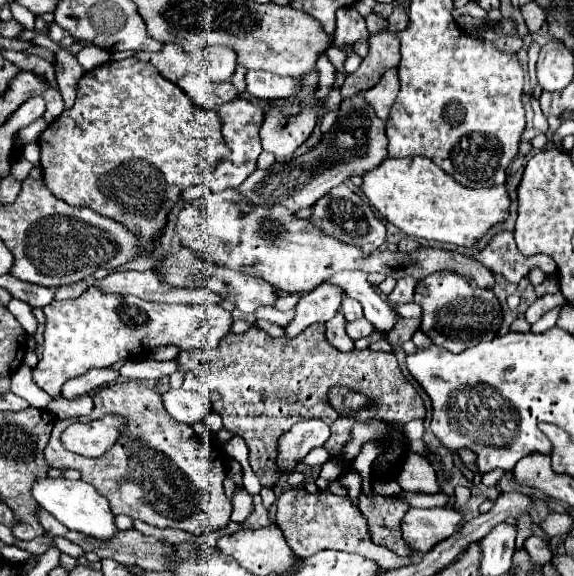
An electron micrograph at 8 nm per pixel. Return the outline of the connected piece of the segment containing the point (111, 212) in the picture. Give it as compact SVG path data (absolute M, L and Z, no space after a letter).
M127 58L127 60L119 60L119 62L105 62L93 70L89 70L81 82L79 82L79 88L77 88L77 98L75 98L75 104L73 108L69 110L63 110L63 114L59 118L55 118L45 130L43 134L39 136L39 142L45 142L49 146L41 146L41 166L43 166L43 180L47 184L47 188L57 196L61 198L63 202L71 204L71 206L77 206L77 208L91 208L93 212L105 216L105 218L111 218L119 224L123 224L129 232L133 232L137 238L143 240L141 250L143 254L139 256L145 256L147 252L151 252L157 244L157 238L161 236L165 224L167 224L167 216L171 214L173 206L181 200L181 192L189 186L195 186L195 184L201 184L201 172L203 170L213 170L215 164L219 160L223 160L223 156L227 154L227 146L223 144L223 136L221 136L221 118L215 116L215 110L205 110L205 108L199 108L195 104L191 104L191 100L185 96L185 92L165 80L163 76L159 76L159 72L147 64L147 62L141 62L137 58Z

